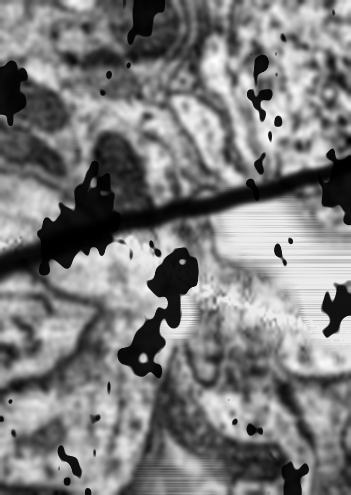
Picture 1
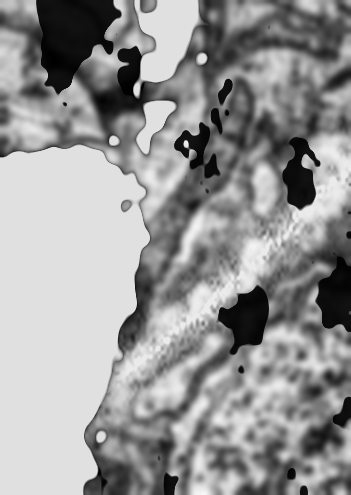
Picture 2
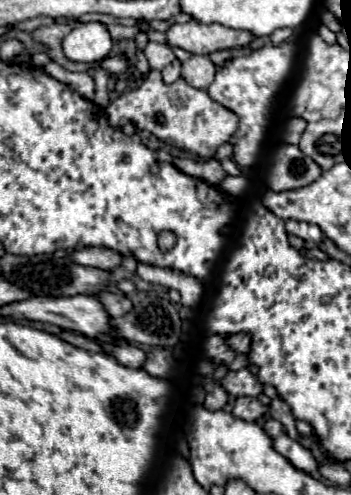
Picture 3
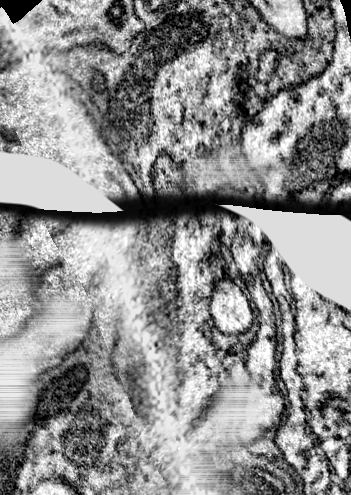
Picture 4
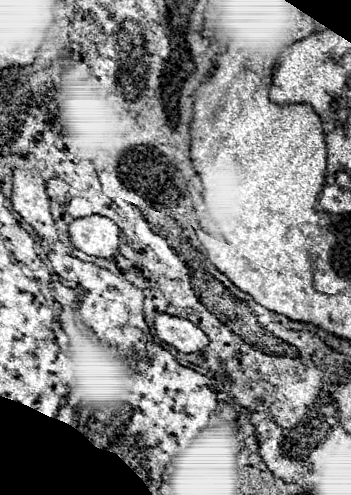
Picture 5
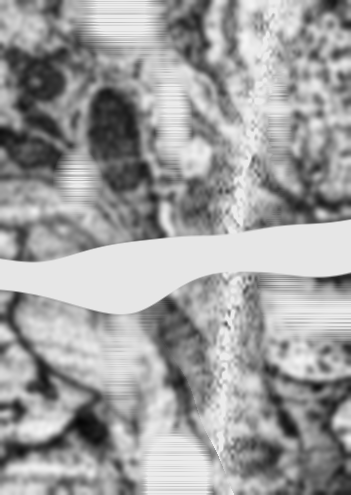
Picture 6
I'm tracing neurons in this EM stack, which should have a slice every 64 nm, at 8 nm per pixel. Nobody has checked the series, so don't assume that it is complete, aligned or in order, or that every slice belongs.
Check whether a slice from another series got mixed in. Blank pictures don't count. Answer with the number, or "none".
3

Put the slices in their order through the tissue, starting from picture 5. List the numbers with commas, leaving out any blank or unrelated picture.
5, 2, 6, 1, 4

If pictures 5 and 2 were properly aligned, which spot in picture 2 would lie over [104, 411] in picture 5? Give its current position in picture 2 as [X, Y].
[343, 246]

